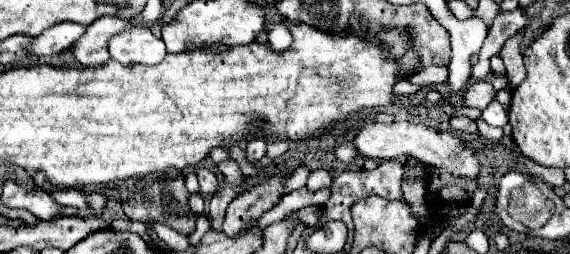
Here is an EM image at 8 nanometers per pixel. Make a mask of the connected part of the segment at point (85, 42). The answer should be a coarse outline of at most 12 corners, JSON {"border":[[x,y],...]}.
{"border":[[96,19],[78,43],[76,59],[100,67],[110,59],[110,37],[136,25],[134,19]]}

